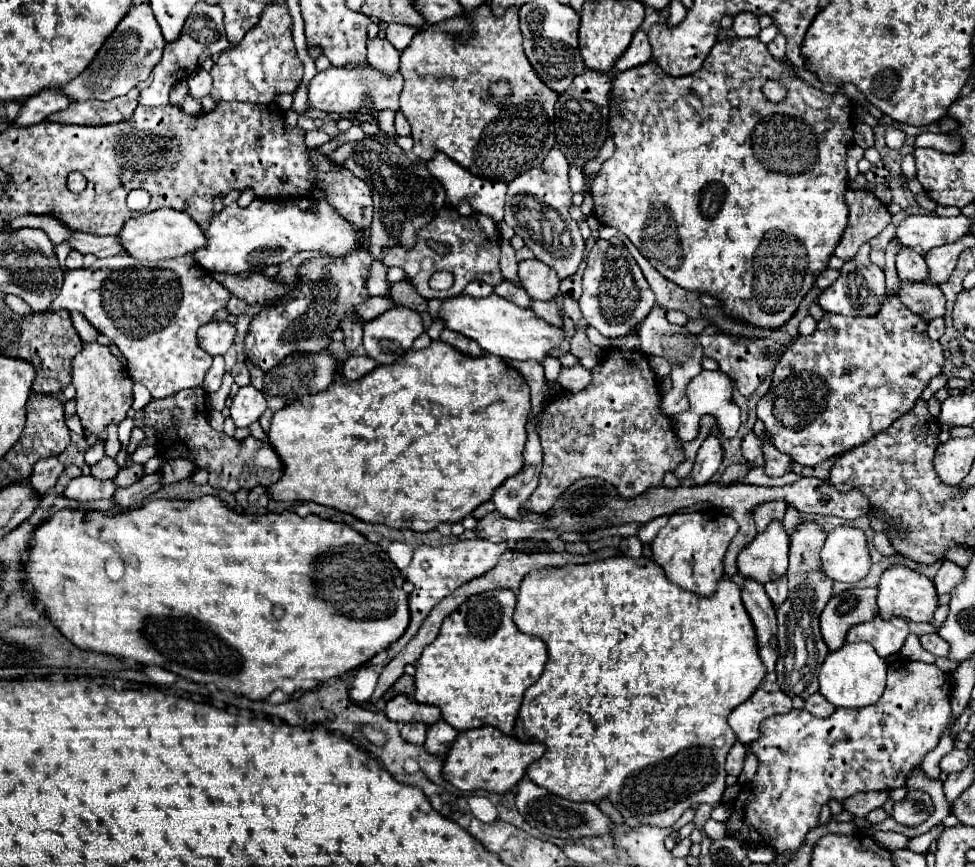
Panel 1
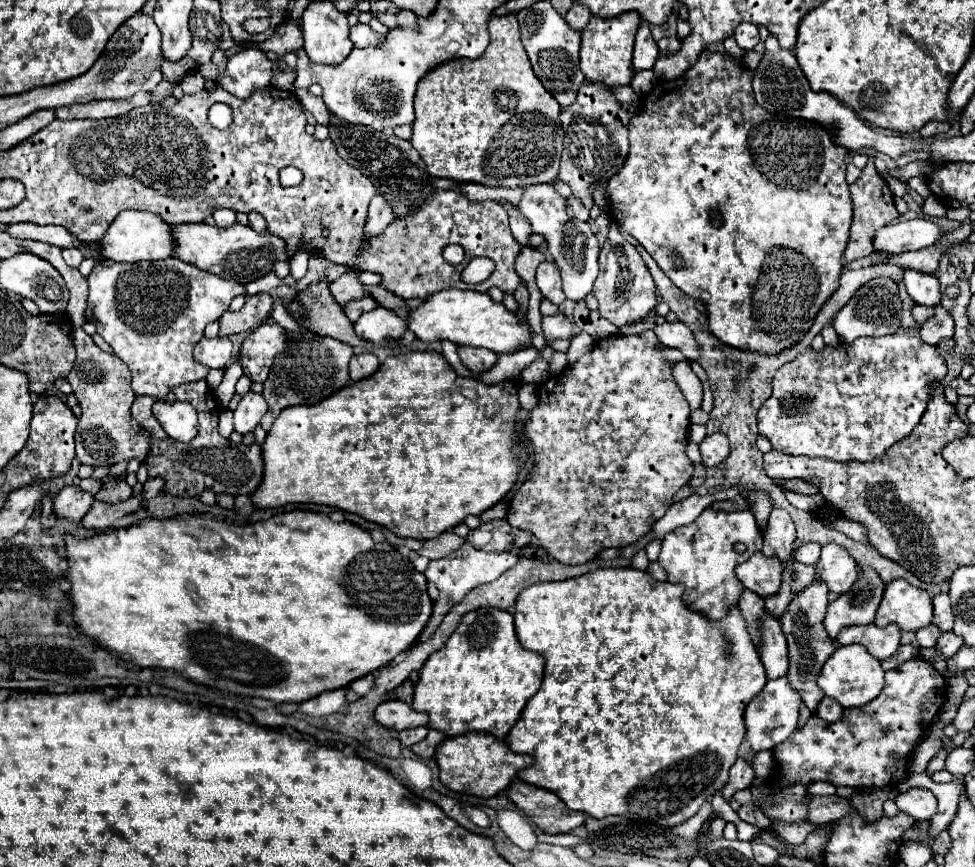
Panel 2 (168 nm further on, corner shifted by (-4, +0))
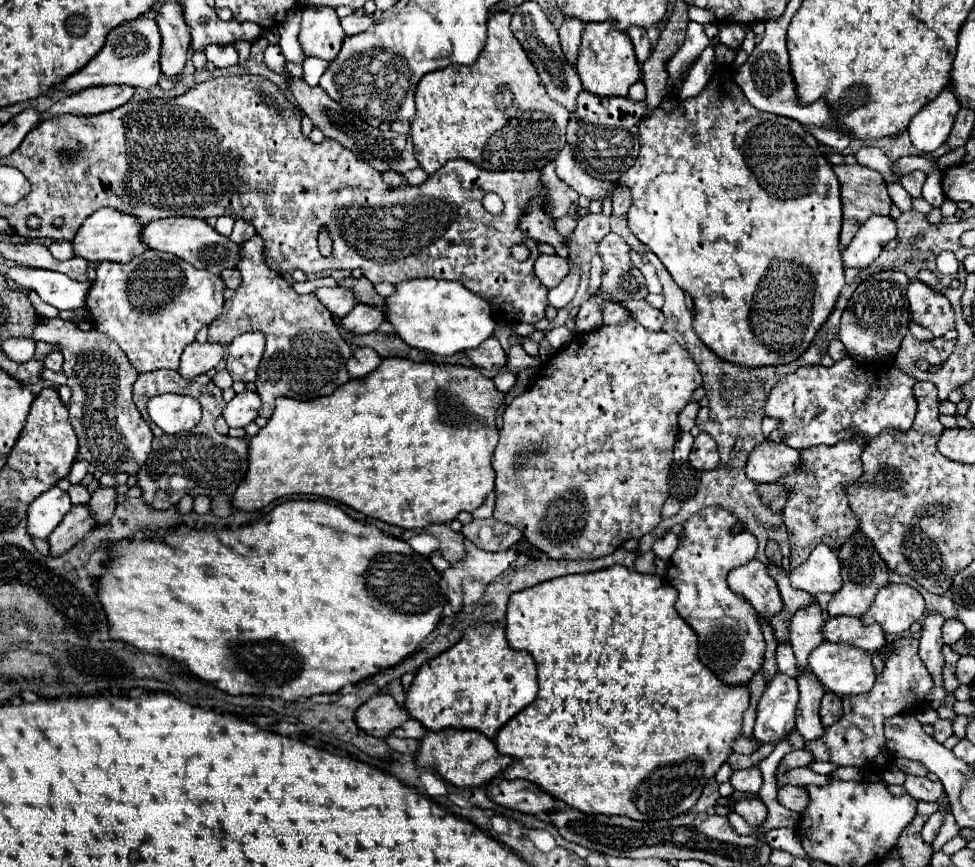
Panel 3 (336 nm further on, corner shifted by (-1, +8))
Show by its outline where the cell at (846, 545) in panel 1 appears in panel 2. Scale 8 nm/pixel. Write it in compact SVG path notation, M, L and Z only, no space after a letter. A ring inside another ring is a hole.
M831 542L831 544L823 546L823 550L821 550L815 578L819 582L825 582L831 592L843 594L857 580L855 560L849 556L849 552L845 552L845 548Z

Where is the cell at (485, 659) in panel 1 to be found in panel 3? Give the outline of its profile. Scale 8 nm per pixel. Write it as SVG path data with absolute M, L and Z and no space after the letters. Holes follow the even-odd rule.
M482 622L476 626L470 626L464 630L462 638L448 650L444 650L440 656L424 662L408 688L406 694L406 710L412 718L422 722L428 730L442 730L442 728L466 728L466 730L478 730L484 732L490 740L496 738L498 730L522 708L526 708L538 690L536 682L536 662L534 658L524 650L514 650L508 646L506 640L506 628L500 622Z

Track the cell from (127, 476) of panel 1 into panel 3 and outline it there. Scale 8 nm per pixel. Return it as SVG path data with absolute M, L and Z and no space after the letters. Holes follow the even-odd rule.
M98 486L90 498L90 510L94 512L98 524L106 524L112 514L114 514L114 508L116 508L116 498L118 498L118 492L116 488L106 488L106 486Z

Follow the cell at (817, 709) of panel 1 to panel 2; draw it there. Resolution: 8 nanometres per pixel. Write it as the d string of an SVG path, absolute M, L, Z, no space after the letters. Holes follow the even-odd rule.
M825 696L825 698L821 700L819 708L817 708L817 716L823 718L825 722L837 722L837 720L841 720L843 710L845 710L845 708L843 708L841 704L837 704L837 700Z

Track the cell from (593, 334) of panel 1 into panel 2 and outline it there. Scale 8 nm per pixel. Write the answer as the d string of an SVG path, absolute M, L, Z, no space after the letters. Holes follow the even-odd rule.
M557 314L557 316L545 316L543 318L543 332L547 340L555 340L555 338L565 338L571 340L573 338L573 324L567 316Z

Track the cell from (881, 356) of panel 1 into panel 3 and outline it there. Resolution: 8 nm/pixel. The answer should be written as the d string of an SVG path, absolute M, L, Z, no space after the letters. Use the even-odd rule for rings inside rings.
M846 356L830 368L808 364L800 366L794 374L780 376L766 400L764 412L768 418L780 422L776 428L778 438L794 450L806 450L818 444L832 446L840 440L856 438L870 444L886 428L910 430L918 408L914 396L916 382L912 374L900 370L894 362L874 370L874 364L862 364Z

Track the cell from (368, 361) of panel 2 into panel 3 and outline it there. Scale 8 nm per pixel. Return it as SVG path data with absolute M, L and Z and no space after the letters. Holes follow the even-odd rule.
M356 348L346 366L348 366L348 372L352 378L362 378L362 376L370 374L374 368L378 368L380 362L382 362L382 358L372 348Z

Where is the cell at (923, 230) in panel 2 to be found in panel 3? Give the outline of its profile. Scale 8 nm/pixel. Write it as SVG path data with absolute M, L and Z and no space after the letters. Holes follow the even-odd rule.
M870 216L862 228L856 232L854 240L846 250L842 250L844 266L866 268L878 258L884 244L898 236L898 226L890 216Z

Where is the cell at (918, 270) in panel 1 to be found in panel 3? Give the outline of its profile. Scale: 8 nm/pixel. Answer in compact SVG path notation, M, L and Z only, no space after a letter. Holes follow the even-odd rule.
M912 280L908 286L908 302L912 318L918 324L930 328L936 338L944 336L946 330L954 328L954 312L950 308L950 302L928 284Z

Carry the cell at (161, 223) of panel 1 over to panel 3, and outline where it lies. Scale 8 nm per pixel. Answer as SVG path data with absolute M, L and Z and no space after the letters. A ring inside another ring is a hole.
M102 208L96 210L92 216L88 216L78 230L72 246L76 256L88 260L88 262L130 262L134 256L140 256L148 250L146 242L142 240L142 222L140 218L132 214L124 214L116 208Z

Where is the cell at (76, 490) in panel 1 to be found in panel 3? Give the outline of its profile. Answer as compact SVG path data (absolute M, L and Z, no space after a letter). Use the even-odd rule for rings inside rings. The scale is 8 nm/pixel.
M52 486L42 496L34 500L28 508L28 532L30 536L48 538L50 532L62 522L62 518L70 512L72 502L68 492L60 490L58 486Z

